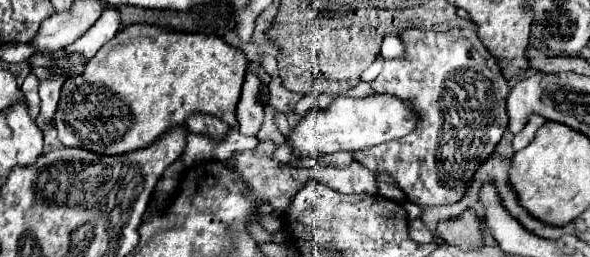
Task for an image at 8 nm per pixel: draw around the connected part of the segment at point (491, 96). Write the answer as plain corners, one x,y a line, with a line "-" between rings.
404,30
400,38
406,42
406,54
398,60
386,60
384,72
372,82
376,94
394,94
402,100
412,102
416,112
420,114
418,128
394,142
384,142
382,146
374,146
368,150
360,150
354,154
354,160
370,168
372,172
388,172
406,198
418,206
432,204
452,204
462,198
466,182
470,180
476,166
486,160
496,144
500,142
506,128
506,94
508,84
500,72
500,64
492,58
490,50
482,46
480,38
472,32
464,30
448,30
448,32
430,32
430,30

